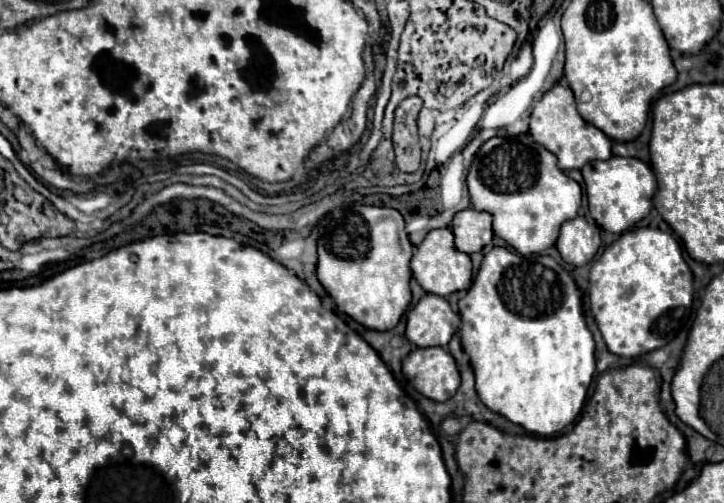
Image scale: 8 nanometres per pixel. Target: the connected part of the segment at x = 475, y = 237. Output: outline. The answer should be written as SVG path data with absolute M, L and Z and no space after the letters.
M463 209L453 217L451 231L455 233L457 229L457 243L455 247L467 255L483 251L485 245L491 243L493 239L493 229L491 229L491 215L485 211L475 211L475 209Z

